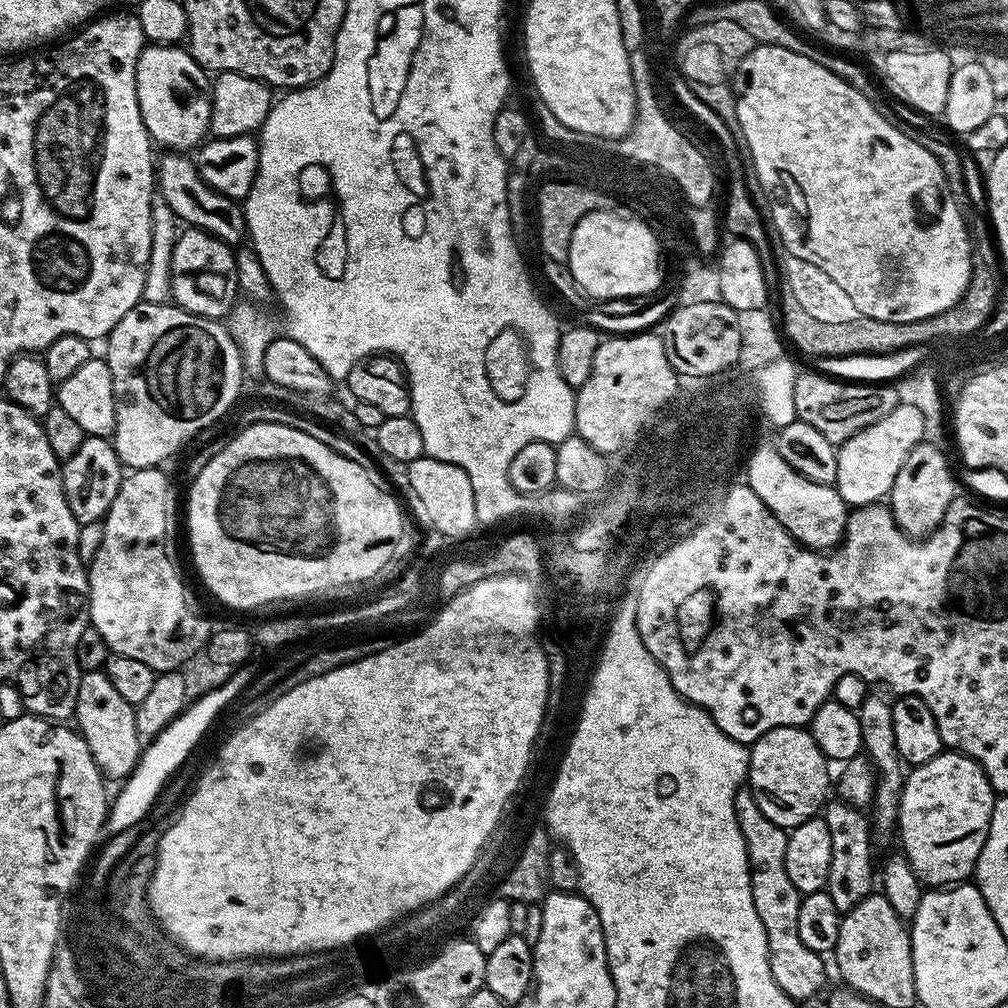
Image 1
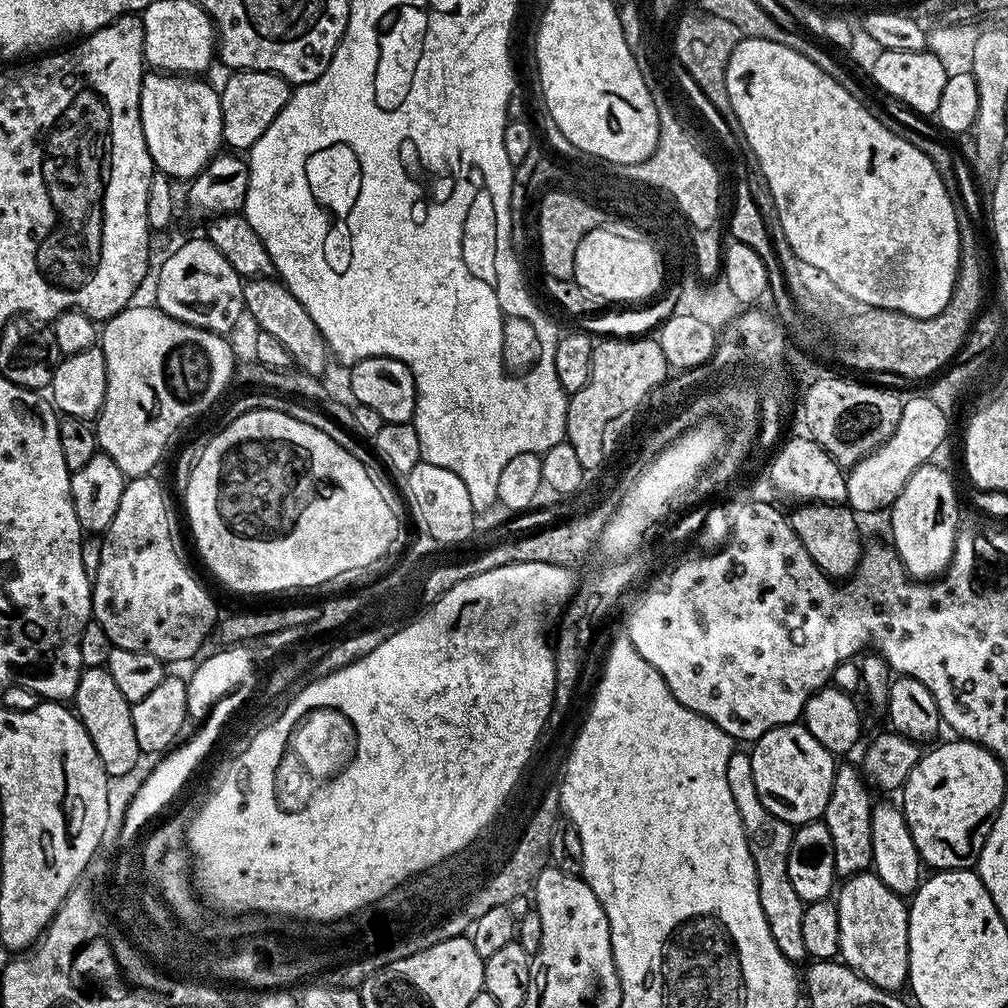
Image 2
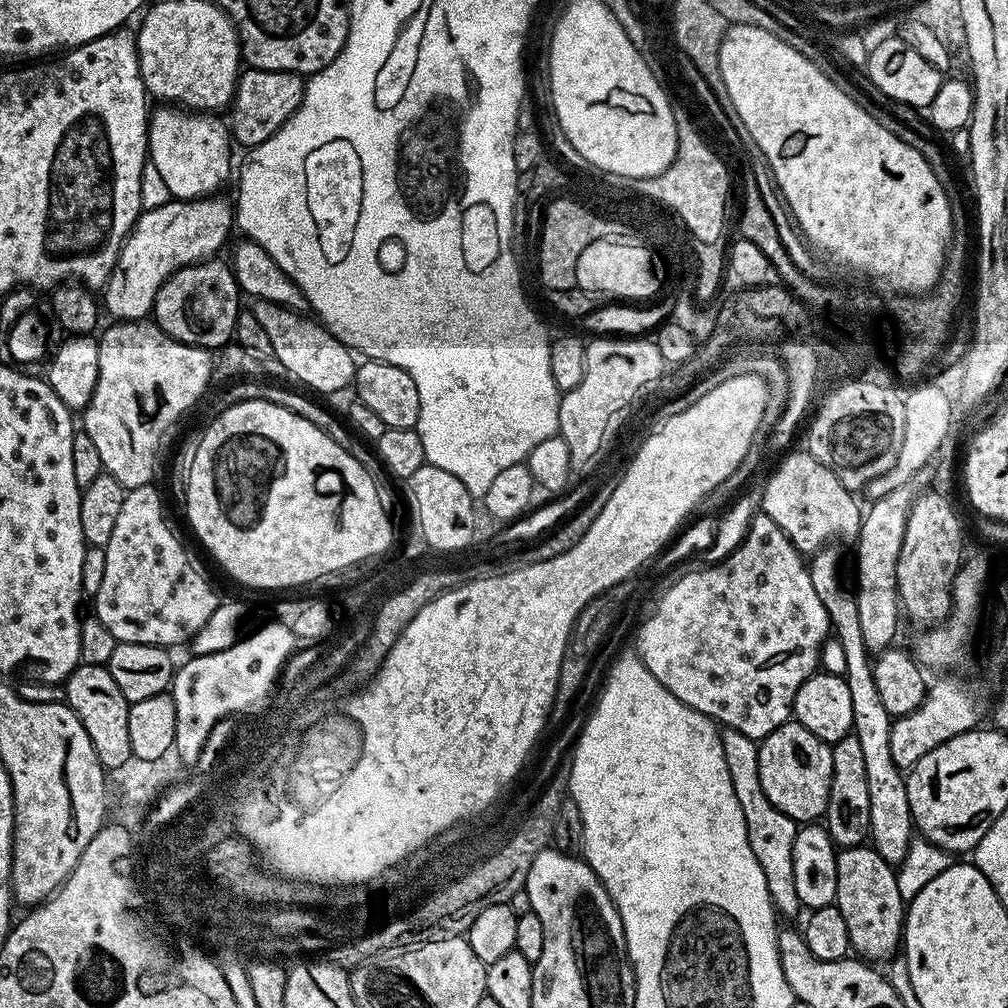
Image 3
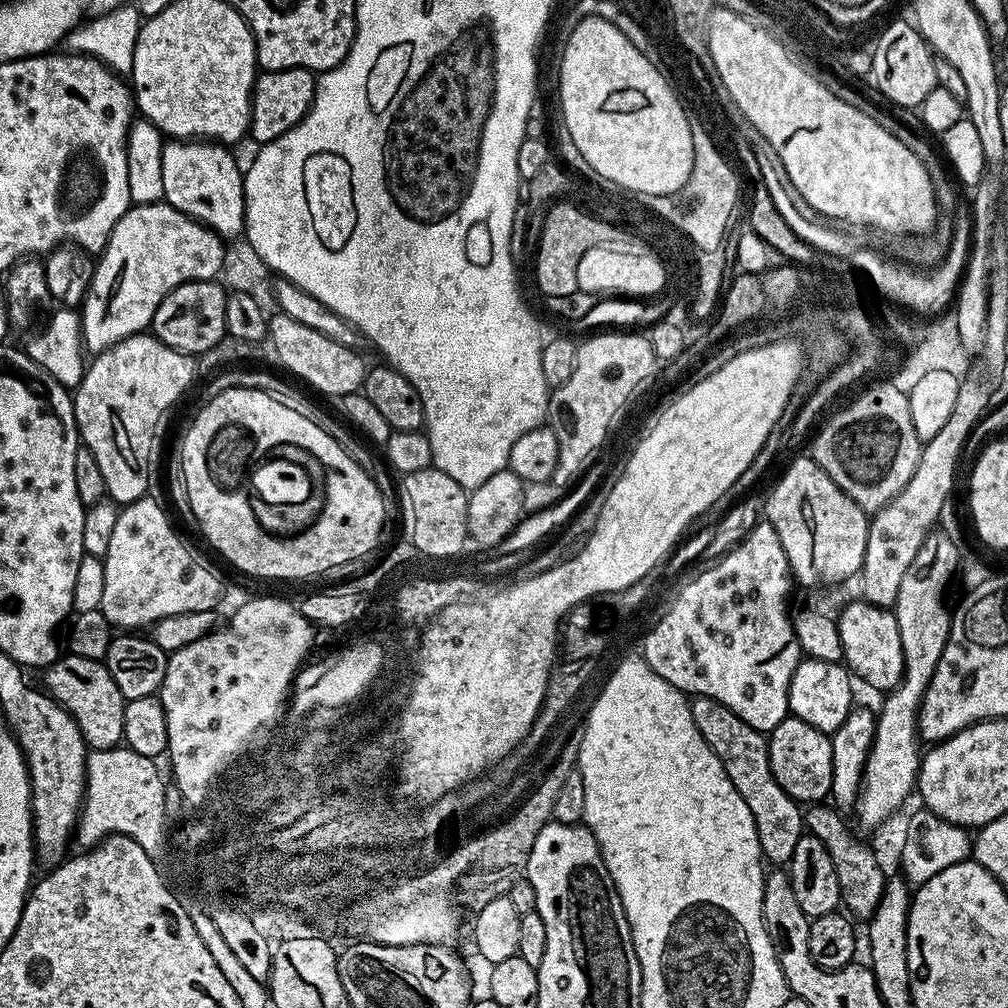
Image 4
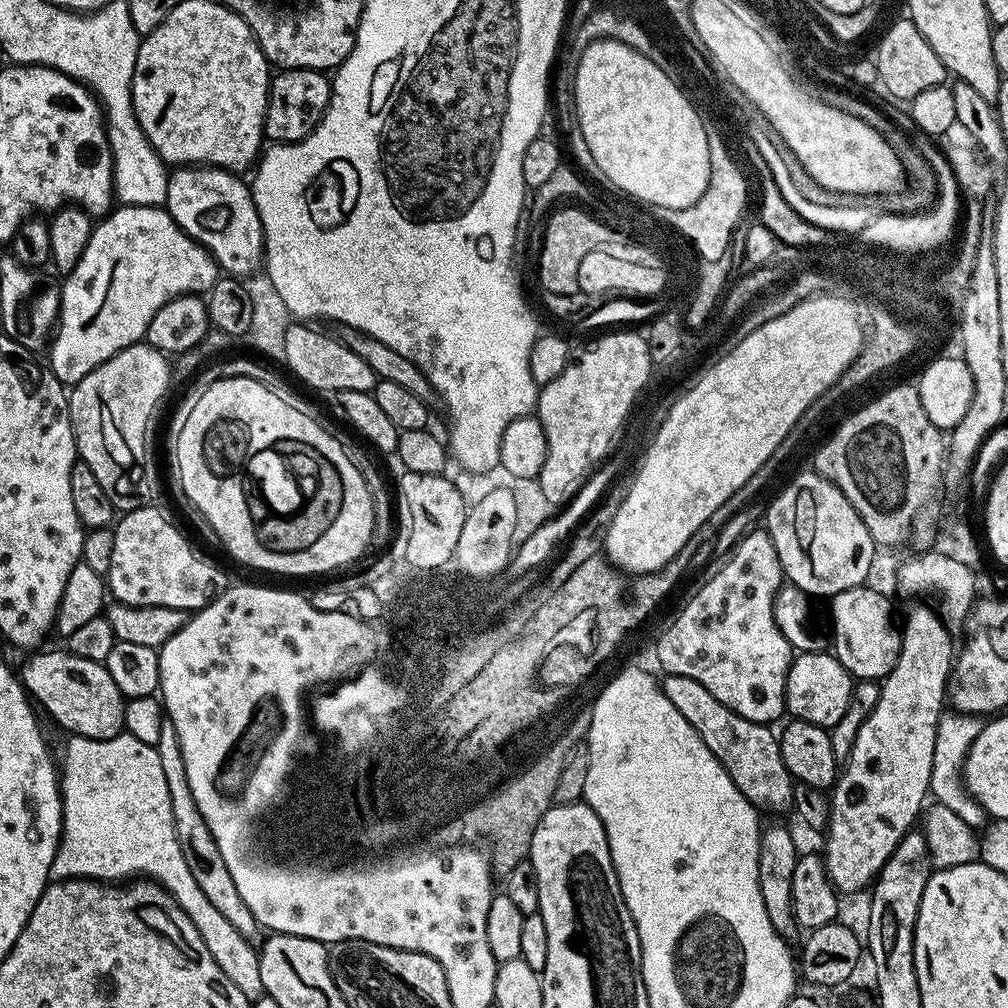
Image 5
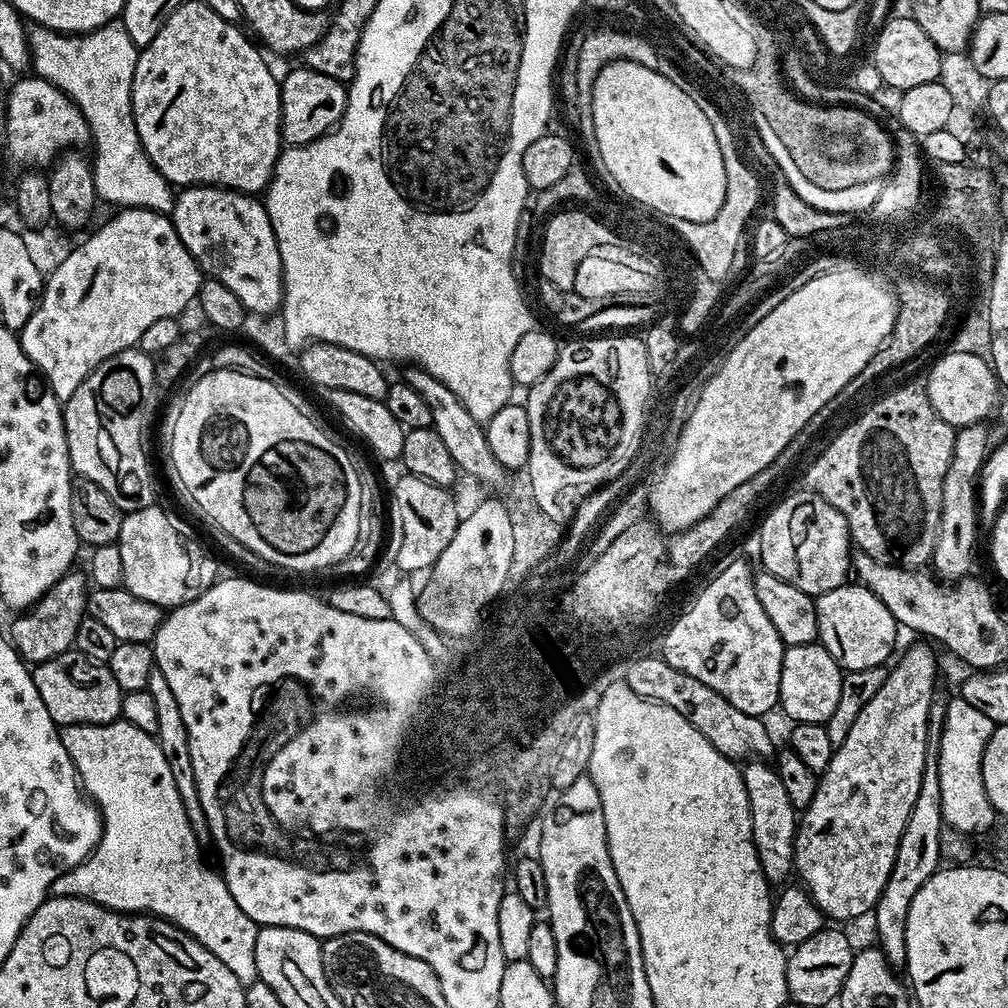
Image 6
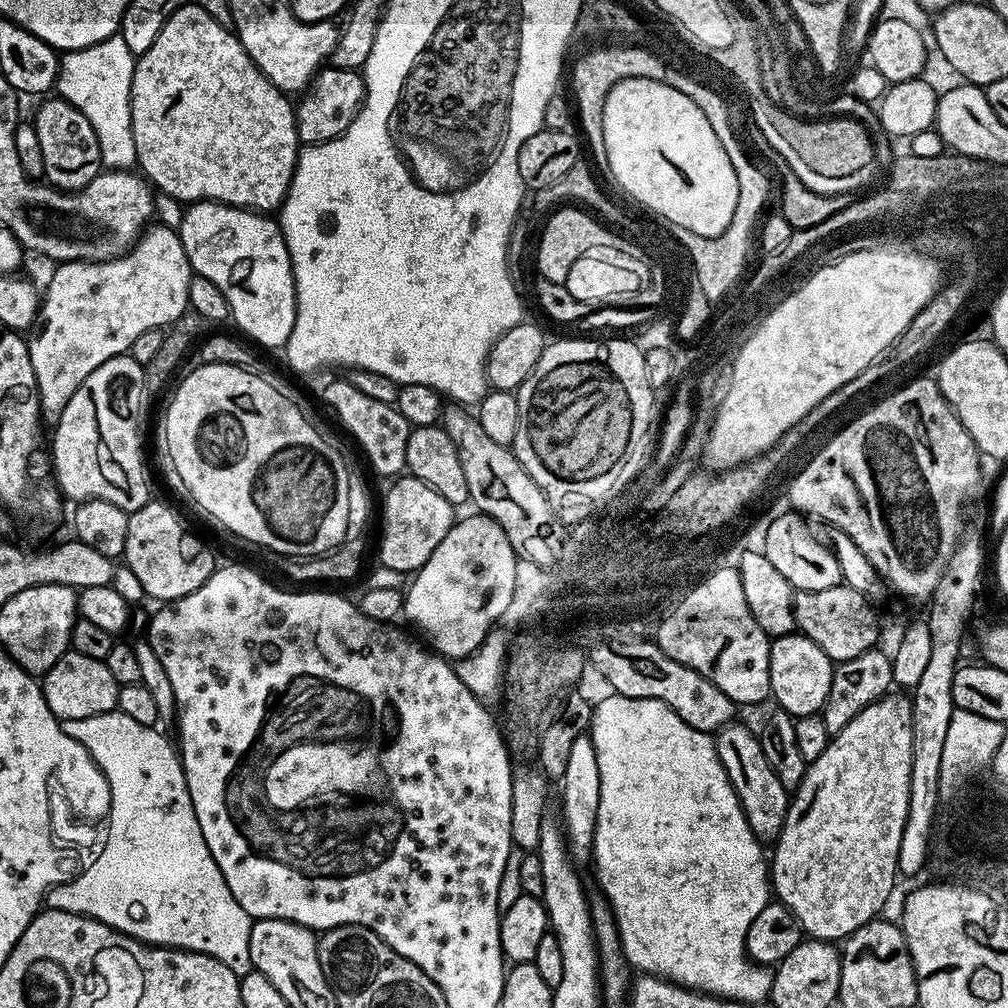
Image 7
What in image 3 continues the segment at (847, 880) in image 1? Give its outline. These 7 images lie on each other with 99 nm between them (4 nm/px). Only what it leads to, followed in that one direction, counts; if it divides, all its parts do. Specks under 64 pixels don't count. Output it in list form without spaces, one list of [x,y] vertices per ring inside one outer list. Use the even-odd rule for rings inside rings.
[[[855,734],[843,736],[831,745],[832,781],[828,795],[828,808],[822,820],[828,829],[833,845],[855,848],[869,839],[868,815],[870,814],[870,790],[866,786],[866,762],[862,759],[862,745]]]

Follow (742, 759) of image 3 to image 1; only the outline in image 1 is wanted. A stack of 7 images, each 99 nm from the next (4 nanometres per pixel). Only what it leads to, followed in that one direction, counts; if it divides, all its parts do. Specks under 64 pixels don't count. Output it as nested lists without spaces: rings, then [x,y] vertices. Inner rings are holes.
[[[748,790],[736,793],[736,817],[746,842],[754,910],[758,910],[758,918],[762,918],[768,935],[770,974],[774,974],[774,982],[778,982],[780,989],[793,1002],[808,1000],[824,984],[825,957],[810,950],[810,946],[804,945],[802,938],[798,938],[798,906],[802,894],[794,882],[790,882],[790,874],[786,874],[788,832],[782,826],[770,822],[770,818],[758,810],[758,802]]]

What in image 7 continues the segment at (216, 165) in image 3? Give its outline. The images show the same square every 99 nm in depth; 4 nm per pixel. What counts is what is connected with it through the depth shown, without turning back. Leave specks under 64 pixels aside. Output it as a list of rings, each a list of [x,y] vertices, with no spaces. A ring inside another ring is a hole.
[[[198,200],[184,208],[184,217],[178,231],[193,273],[202,278],[210,278],[210,282],[214,282],[214,286],[226,294],[228,311],[231,319],[236,319],[237,326],[262,347],[283,349],[284,343],[290,338],[290,330],[294,330],[296,283],[279,223],[268,214],[235,208],[229,204],[216,204],[212,200]]]

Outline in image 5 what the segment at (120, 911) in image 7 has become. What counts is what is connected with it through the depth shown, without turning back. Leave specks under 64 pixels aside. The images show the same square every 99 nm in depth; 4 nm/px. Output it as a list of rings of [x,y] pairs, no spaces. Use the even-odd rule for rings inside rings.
[[[126,731],[119,732],[114,738],[86,738],[85,736],[69,735],[67,739],[68,745],[64,748],[64,764],[62,760],[64,829],[60,832],[60,845],[54,854],[54,862],[50,862],[49,881],[99,880],[101,882],[128,882],[133,878],[147,878],[159,884],[176,899],[178,906],[182,906],[182,910],[186,910],[190,922],[194,922],[194,926],[198,926],[198,930],[202,934],[202,942],[206,942],[206,950],[210,950],[214,962],[218,962],[218,966],[222,966],[226,978],[230,978],[230,982],[234,982],[234,986],[238,986],[238,990],[242,990],[242,994],[246,994],[248,1000],[259,1000],[261,996],[265,995],[265,991],[262,986],[262,970],[260,969],[260,958],[257,951],[253,948],[253,945],[246,942],[246,938],[242,938],[242,934],[238,934],[238,930],[234,930],[234,926],[230,926],[230,922],[226,922],[226,918],[222,918],[222,914],[218,914],[218,910],[214,910],[210,898],[206,898],[206,894],[202,894],[198,882],[194,882],[194,876],[190,874],[190,866],[186,866],[186,858],[182,854],[182,846],[178,842],[178,834],[174,830],[174,810],[170,810],[170,793],[168,787],[166,787],[162,761],[158,759],[158,750],[155,744],[138,742],[138,738],[134,738]]]

